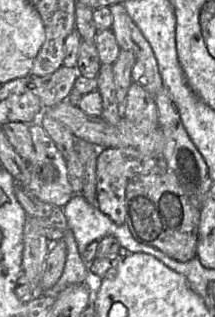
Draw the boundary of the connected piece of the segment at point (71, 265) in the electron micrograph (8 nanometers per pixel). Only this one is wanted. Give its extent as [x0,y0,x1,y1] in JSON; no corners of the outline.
[41,228,90,298]

